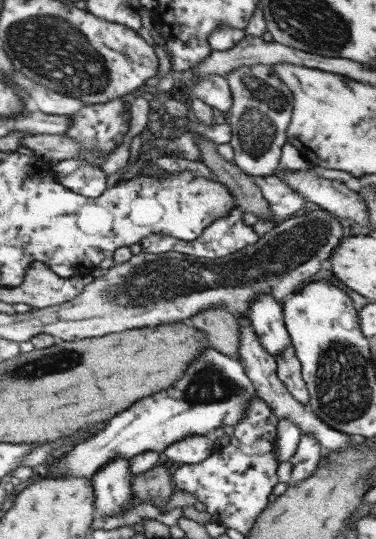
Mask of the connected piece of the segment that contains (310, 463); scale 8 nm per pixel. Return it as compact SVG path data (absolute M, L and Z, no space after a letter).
M310 433L302 434L297 450L290 459L292 473L290 473L290 482L287 485L296 485L296 483L300 483L300 481L304 481L304 478L312 475L318 469L320 458L323 455L322 445Z

